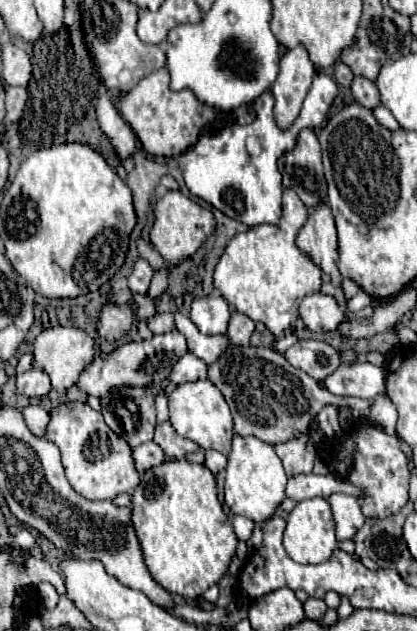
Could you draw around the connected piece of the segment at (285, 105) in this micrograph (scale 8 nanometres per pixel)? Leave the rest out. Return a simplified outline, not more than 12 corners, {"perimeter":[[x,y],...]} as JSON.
{"perimeter":[[302,44],[280,58],[274,120],[298,118],[316,68]]}

